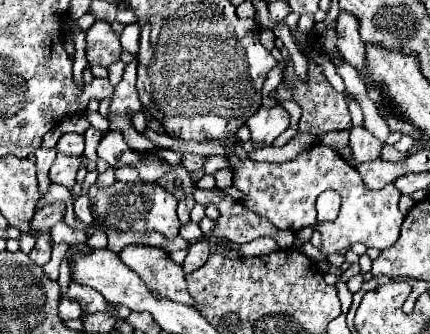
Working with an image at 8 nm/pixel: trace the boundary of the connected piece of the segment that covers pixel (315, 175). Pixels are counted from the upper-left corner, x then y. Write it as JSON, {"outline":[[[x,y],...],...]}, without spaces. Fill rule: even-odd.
{"outline":[[[320,143],[310,145],[298,157],[286,163],[252,161],[242,147],[234,147],[234,151],[226,155],[226,159],[234,173],[234,187],[242,193],[240,199],[242,205],[258,213],[260,217],[266,217],[278,229],[298,231],[304,225],[318,229],[324,239],[324,255],[348,249],[356,241],[364,243],[366,247],[376,247],[382,251],[388,249],[400,235],[400,225],[404,221],[404,215],[398,209],[398,199],[402,193],[392,183],[388,183],[380,191],[368,189],[360,173],[354,167],[350,167],[336,153],[336,149],[328,145]],[[326,189],[334,189],[340,193],[342,207],[338,219],[318,223],[316,197]]]}

